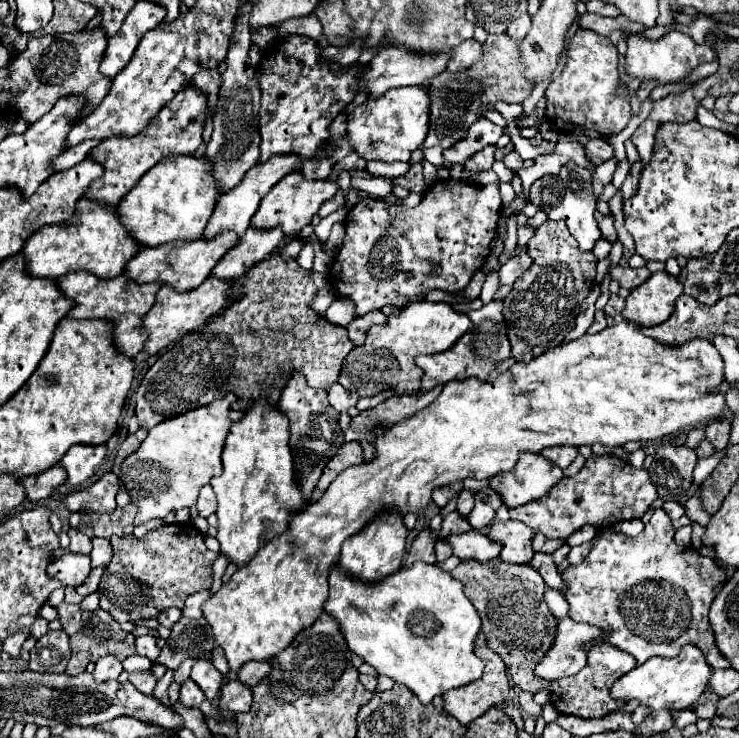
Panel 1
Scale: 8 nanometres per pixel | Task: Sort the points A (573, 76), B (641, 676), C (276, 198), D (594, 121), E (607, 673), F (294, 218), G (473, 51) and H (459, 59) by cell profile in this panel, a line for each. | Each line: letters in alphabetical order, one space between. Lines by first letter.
A D
B
C F
E
G H

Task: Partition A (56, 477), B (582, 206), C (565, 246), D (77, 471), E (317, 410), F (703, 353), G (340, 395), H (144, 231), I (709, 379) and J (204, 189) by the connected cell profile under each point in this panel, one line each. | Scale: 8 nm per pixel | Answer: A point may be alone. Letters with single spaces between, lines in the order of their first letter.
A
B
C
D
E
F I
G
H J

